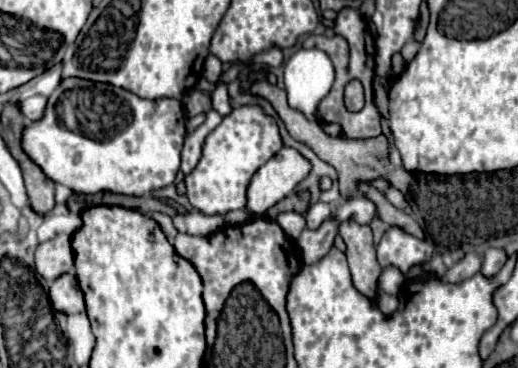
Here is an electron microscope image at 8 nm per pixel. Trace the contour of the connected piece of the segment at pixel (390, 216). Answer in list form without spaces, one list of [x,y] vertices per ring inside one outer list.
[[[359,182],[359,192],[361,192],[363,196],[367,196],[367,198],[377,206],[377,216],[379,216],[383,222],[387,222],[387,224],[391,224],[391,226],[399,226],[399,228],[403,228],[405,232],[423,238],[423,232],[421,232],[419,224],[417,224],[407,212],[395,208],[395,206],[385,198],[383,192],[379,192],[377,188],[373,188],[369,182]]]

